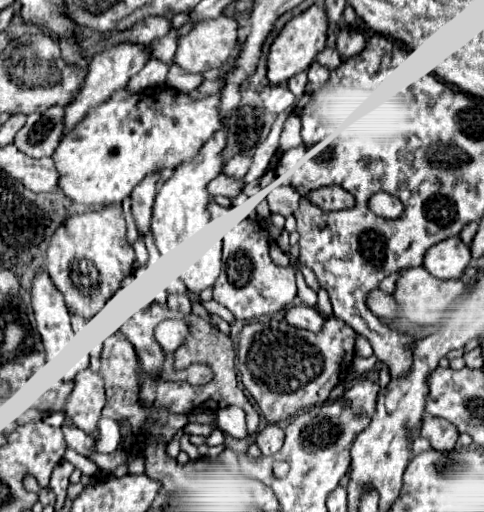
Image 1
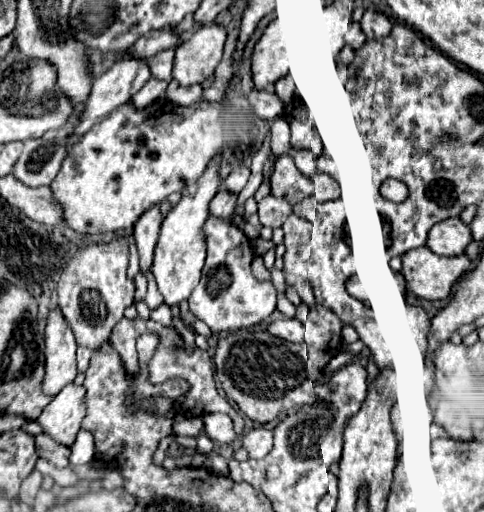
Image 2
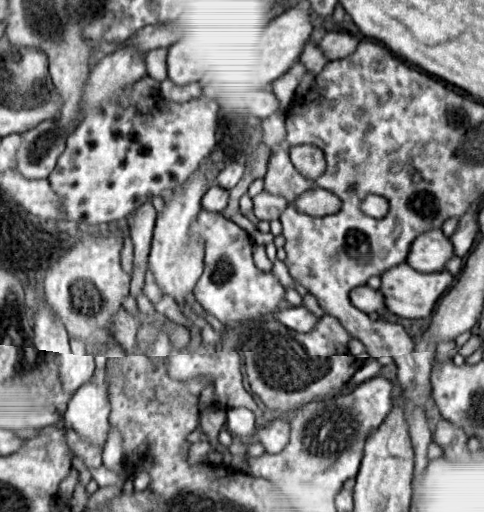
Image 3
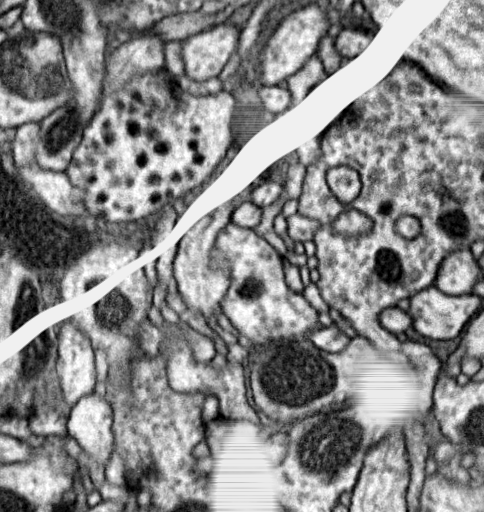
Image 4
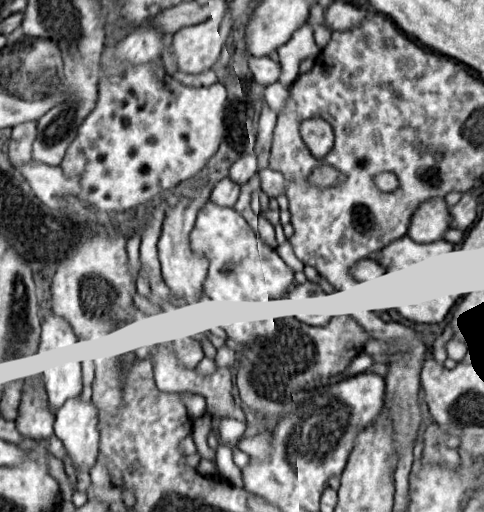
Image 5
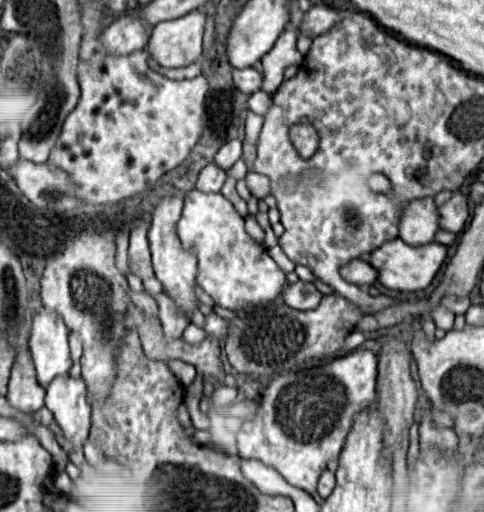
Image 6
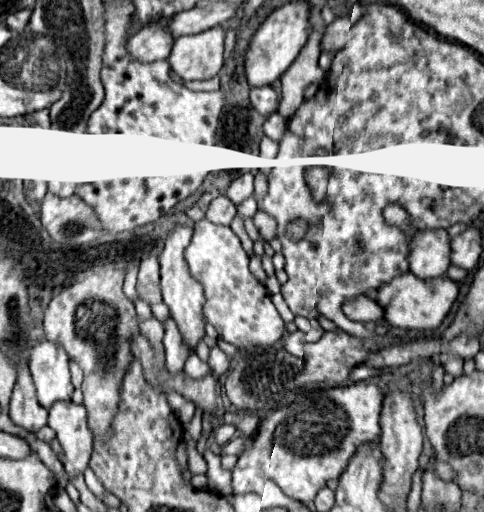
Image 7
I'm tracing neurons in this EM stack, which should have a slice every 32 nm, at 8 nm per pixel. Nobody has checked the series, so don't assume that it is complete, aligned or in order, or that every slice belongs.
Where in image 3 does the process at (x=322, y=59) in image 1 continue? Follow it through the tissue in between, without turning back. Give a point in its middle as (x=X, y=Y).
(x=310, y=58)

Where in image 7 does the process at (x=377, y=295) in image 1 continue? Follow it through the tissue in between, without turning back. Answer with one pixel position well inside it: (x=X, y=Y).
(x=365, y=311)

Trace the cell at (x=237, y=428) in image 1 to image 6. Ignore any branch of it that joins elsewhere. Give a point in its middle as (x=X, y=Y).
(x=224, y=397)

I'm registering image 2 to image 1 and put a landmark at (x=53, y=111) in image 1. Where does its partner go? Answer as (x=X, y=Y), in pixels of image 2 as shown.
(x=50, y=139)

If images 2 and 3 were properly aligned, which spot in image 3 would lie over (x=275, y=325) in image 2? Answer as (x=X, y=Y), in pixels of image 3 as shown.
(x=281, y=313)

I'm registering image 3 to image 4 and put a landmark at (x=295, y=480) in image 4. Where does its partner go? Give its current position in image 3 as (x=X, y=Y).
(x=296, y=467)

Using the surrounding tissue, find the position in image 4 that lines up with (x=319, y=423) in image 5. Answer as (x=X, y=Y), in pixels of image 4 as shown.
(x=332, y=442)

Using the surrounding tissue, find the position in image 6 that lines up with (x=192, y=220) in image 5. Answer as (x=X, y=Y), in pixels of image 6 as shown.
(x=179, y=209)

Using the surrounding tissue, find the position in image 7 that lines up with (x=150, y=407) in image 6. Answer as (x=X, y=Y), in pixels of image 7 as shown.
(x=148, y=445)

